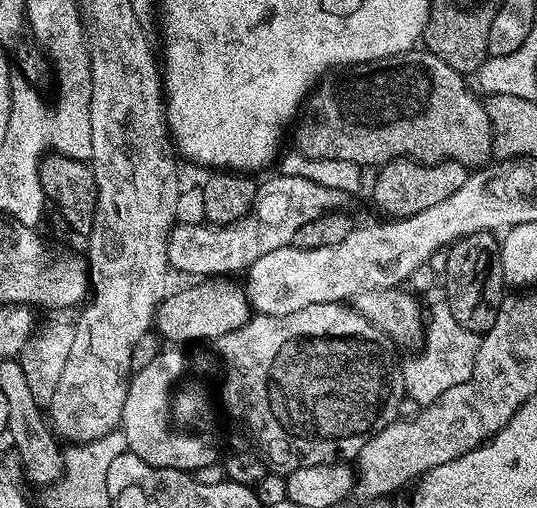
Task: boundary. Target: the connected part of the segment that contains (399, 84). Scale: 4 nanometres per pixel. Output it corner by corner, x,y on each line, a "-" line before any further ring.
413,48
404,54
395,54
392,58
378,58
375,62
355,62
353,66
333,68
312,87
305,97
302,107
302,117
295,123
296,146
295,149
307,158
333,158
334,160
346,160
358,164
362,168
379,168
386,162
392,162
396,158
410,158
421,164
435,164
437,162
460,162
469,168
479,168
493,157
492,153
492,125
488,119
488,112
483,101
479,102
468,91
465,75
459,74
446,60
434,56
426,48

